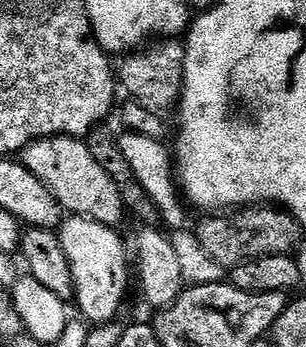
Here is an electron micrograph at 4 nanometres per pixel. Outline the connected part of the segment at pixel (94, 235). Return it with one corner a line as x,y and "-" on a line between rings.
69,216
59,227
63,252
67,252
67,264
71,264
75,306
81,309
89,324
114,321
125,302
125,293
131,282
131,258
125,255
118,231
90,218

